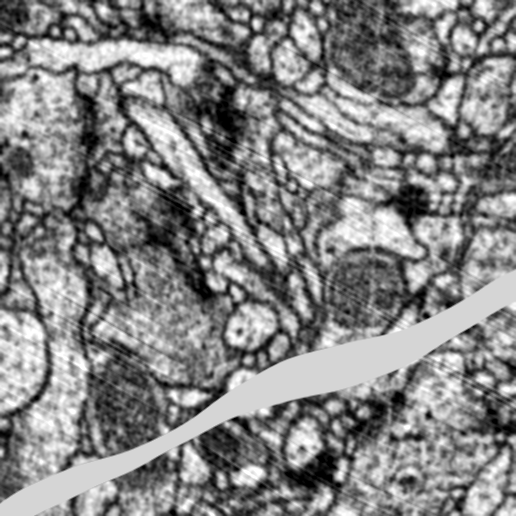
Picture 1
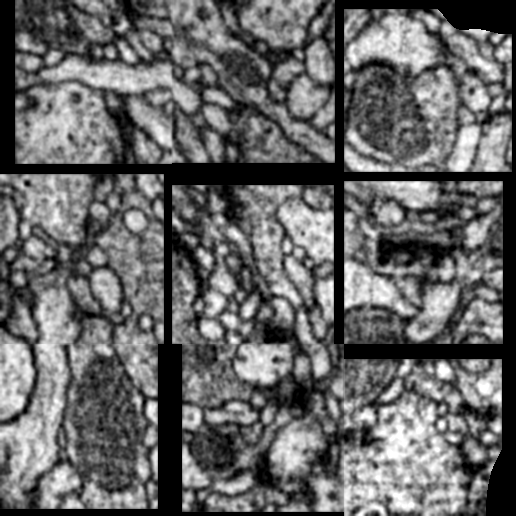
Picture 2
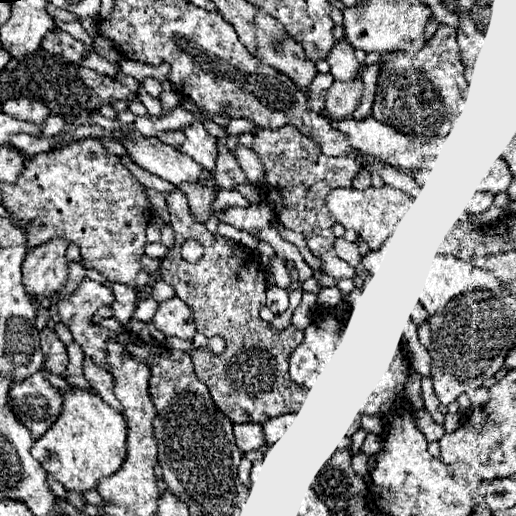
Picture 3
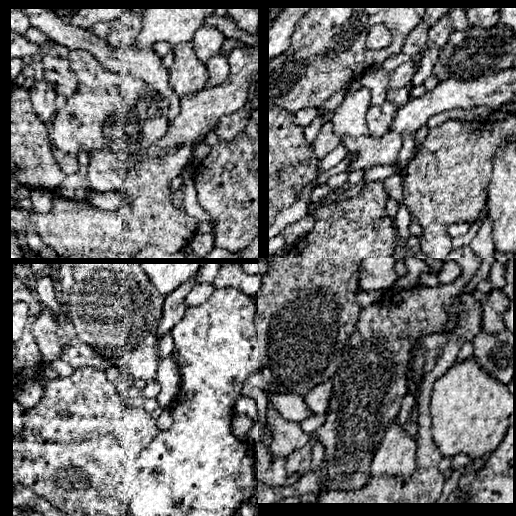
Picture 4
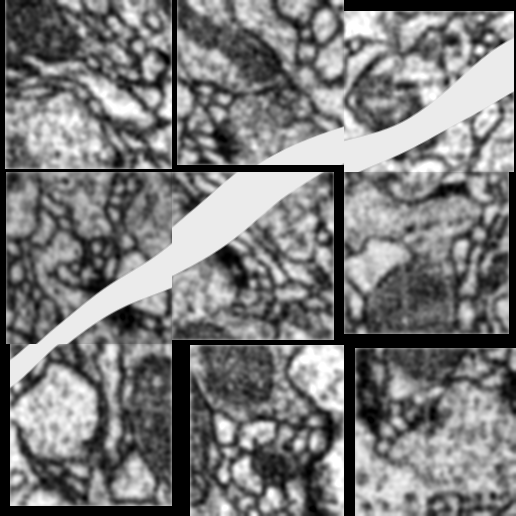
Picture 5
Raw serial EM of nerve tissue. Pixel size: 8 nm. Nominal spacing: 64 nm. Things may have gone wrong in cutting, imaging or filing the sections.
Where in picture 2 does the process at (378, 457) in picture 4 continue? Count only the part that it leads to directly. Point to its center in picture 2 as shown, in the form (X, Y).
(64, 478)

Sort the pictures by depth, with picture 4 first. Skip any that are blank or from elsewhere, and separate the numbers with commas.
4, 5, 3, 2, 1

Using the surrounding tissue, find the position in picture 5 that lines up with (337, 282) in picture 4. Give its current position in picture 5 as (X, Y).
(172, 304)

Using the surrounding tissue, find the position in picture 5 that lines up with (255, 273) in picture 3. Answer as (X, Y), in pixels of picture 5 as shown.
(224, 267)

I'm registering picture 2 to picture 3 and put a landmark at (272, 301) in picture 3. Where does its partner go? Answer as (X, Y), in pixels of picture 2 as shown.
(209, 303)

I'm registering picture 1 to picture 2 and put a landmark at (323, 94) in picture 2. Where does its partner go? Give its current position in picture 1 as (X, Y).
(308, 55)

